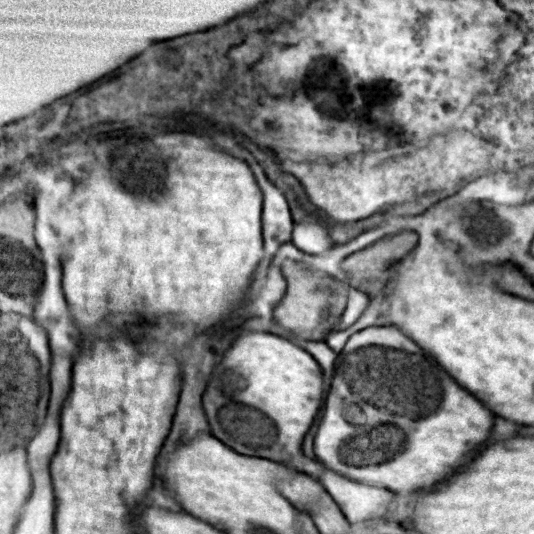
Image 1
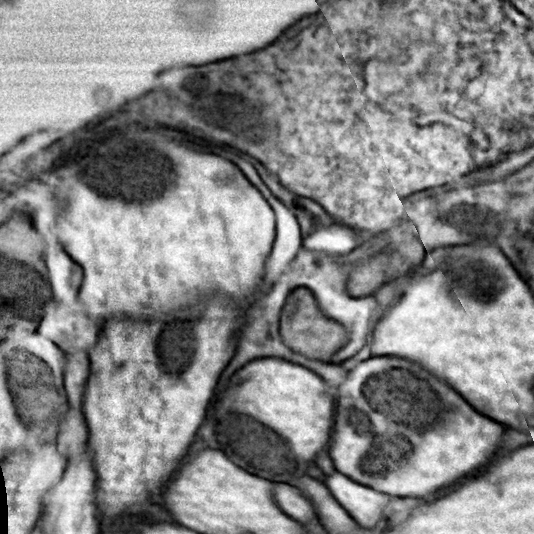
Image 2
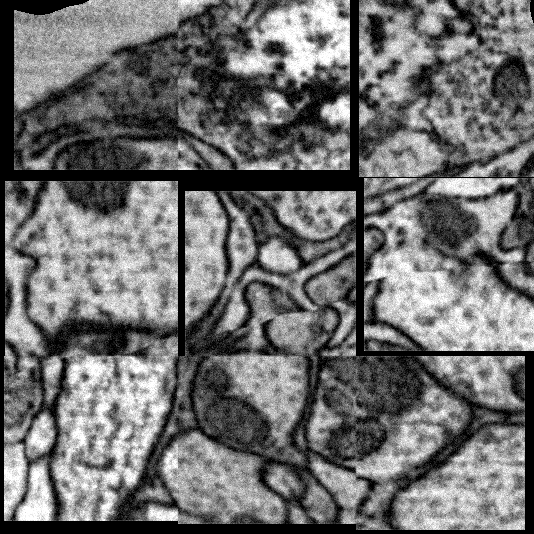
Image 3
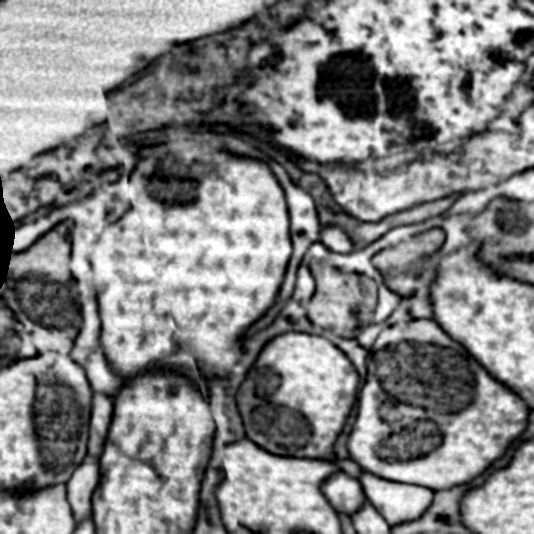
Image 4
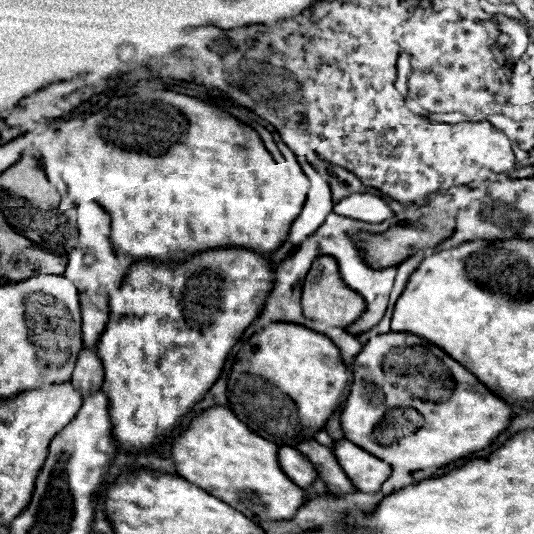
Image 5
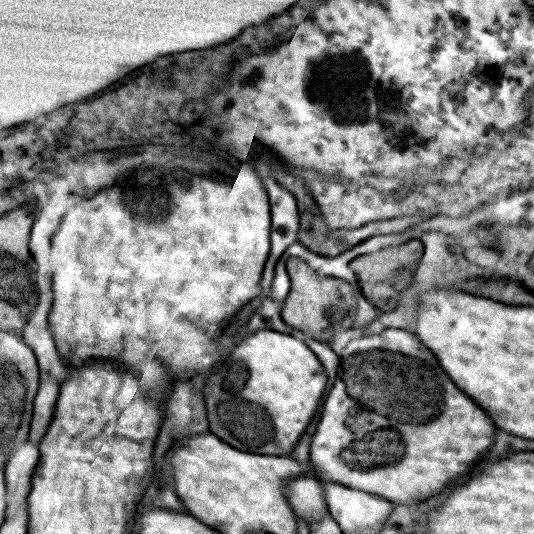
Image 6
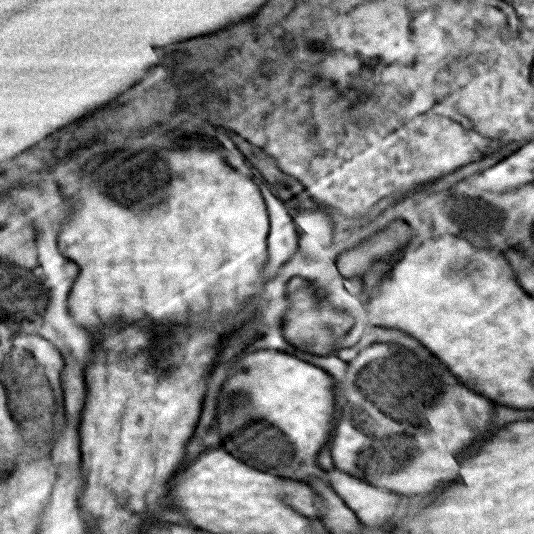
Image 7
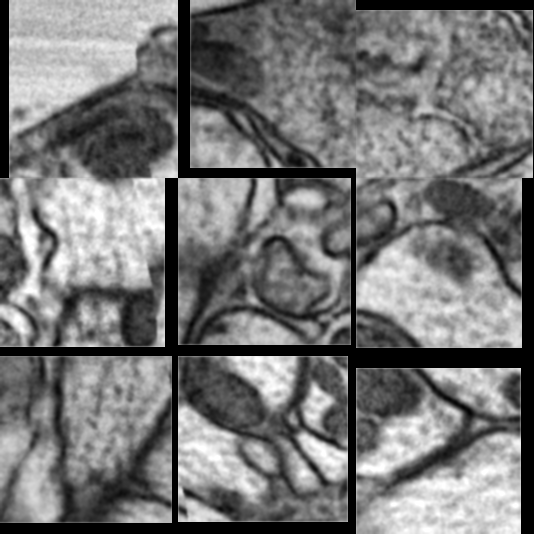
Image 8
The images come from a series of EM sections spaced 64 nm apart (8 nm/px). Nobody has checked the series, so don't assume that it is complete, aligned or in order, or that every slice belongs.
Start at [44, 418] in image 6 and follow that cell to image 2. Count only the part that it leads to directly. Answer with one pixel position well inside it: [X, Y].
[76, 363]

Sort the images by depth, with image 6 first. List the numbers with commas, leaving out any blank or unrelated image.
6, 4, 1, 3, 7, 8, 2, 5

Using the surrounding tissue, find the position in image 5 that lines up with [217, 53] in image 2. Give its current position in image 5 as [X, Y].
[244, 17]

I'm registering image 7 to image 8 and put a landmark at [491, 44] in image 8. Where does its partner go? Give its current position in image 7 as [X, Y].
[484, 38]

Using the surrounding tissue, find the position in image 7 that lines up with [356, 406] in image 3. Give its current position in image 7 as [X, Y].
[393, 423]

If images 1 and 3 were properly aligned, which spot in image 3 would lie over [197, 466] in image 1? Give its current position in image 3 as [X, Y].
[190, 465]

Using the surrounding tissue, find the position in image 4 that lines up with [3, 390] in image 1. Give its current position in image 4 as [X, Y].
[43, 422]

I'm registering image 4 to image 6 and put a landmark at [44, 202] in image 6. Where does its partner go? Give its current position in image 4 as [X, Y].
[81, 225]

